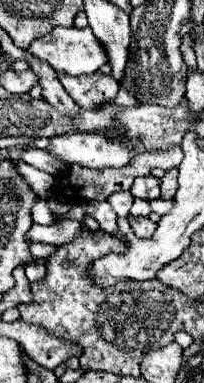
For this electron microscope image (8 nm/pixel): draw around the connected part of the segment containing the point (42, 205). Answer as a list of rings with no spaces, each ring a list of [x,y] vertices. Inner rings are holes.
[[[39,198],[35,202],[31,214],[33,214],[33,222],[37,222],[37,224],[53,224],[53,214],[47,208],[47,200],[45,198]]]

